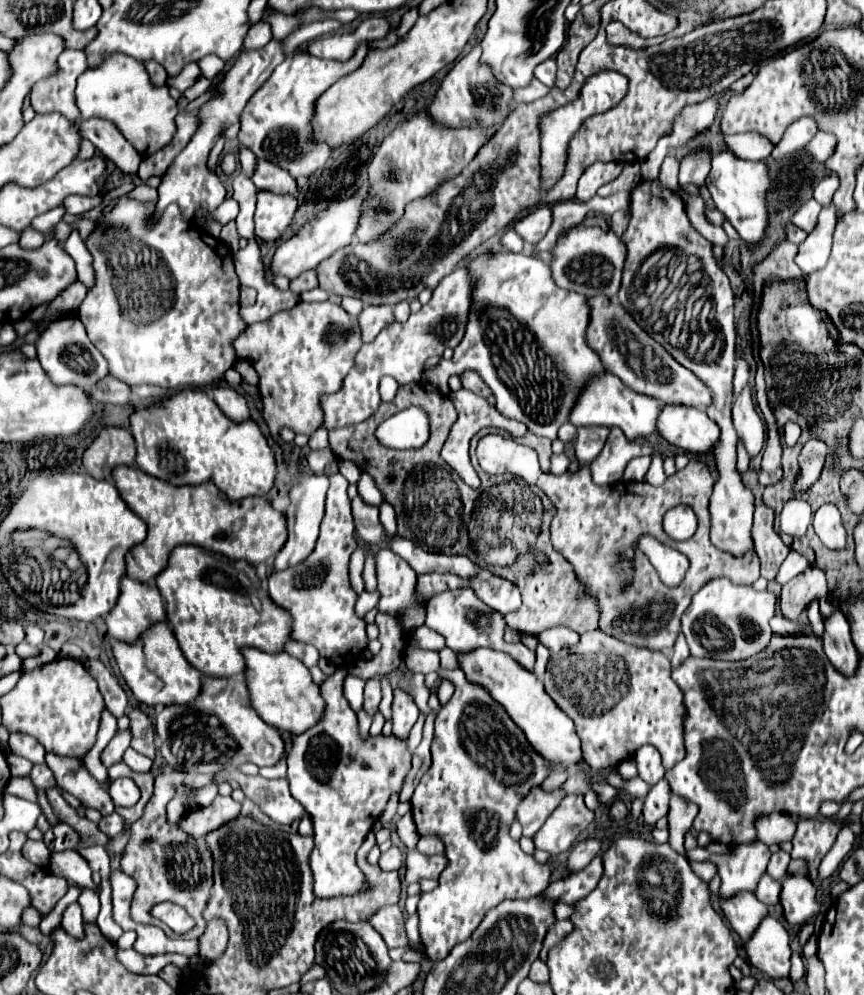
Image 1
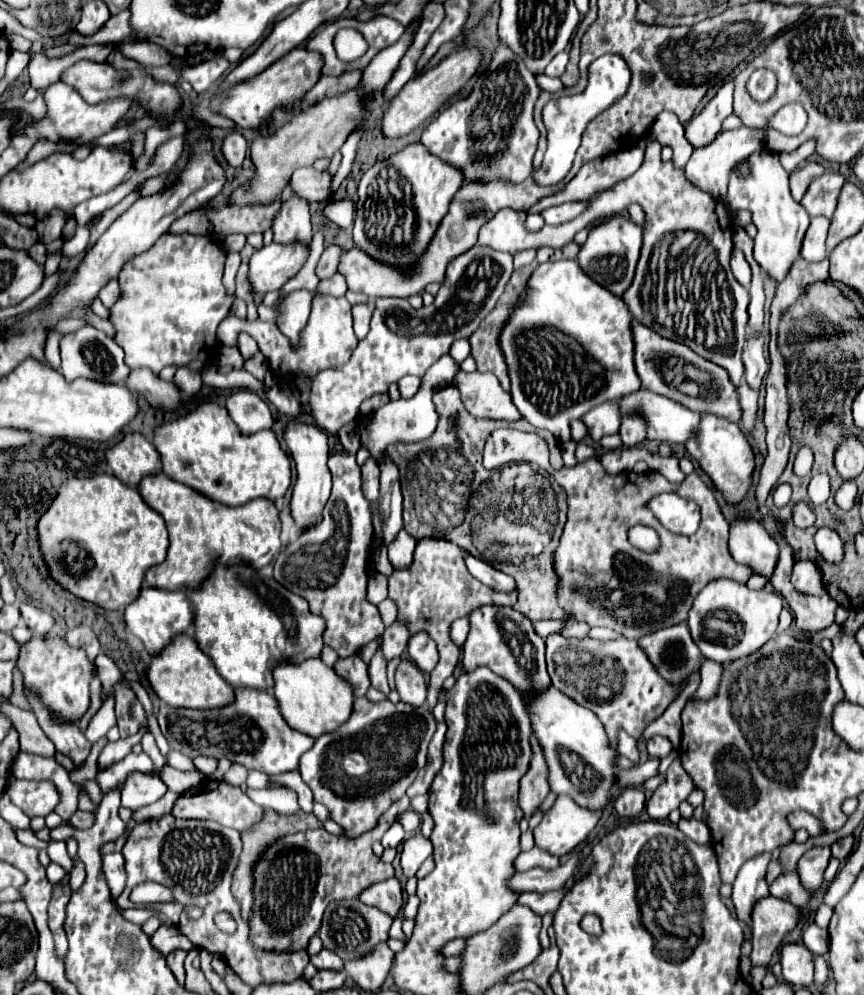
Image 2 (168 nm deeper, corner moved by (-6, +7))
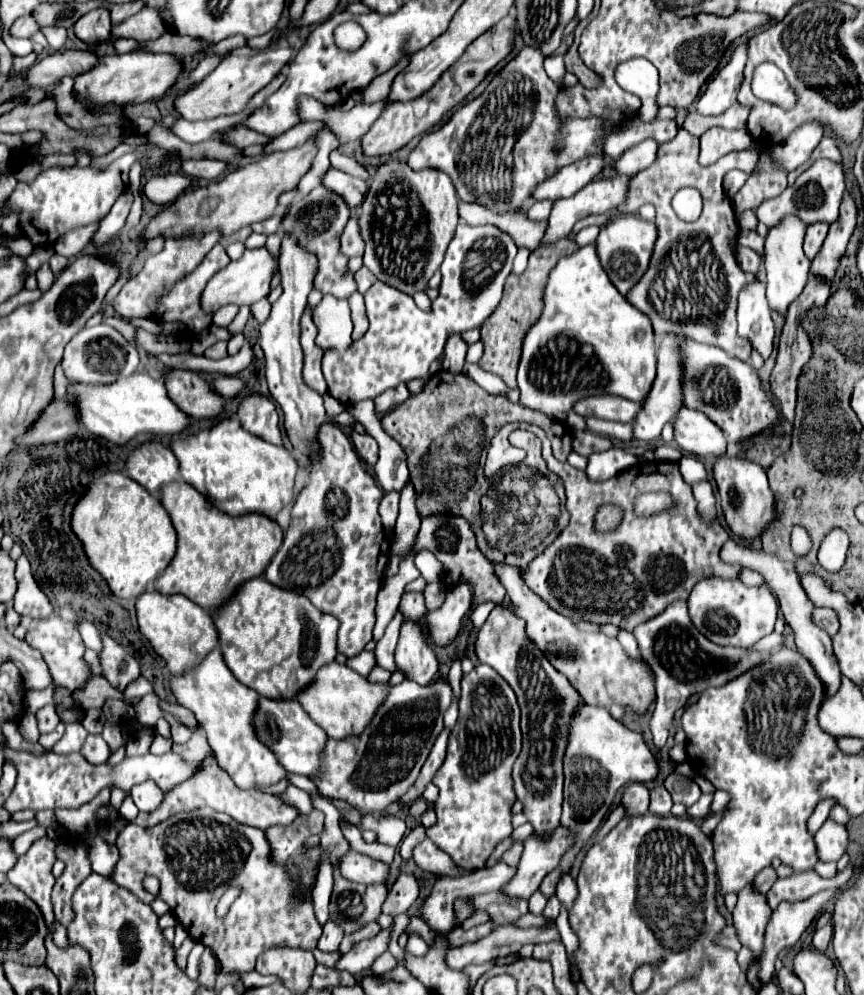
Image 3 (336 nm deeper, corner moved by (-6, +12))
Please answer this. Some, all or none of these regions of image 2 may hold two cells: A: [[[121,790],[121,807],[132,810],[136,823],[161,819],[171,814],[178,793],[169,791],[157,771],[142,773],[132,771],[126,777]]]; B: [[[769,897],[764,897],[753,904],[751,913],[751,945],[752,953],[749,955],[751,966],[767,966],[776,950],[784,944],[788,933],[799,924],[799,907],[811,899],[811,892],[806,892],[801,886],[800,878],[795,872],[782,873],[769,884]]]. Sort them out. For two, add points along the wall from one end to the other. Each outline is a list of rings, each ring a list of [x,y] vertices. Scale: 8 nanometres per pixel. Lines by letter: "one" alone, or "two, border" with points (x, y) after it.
A: two, border (168, 789), (157, 800), (141, 806), (134, 813)
B: two, border (770, 895), (787, 900), (797, 906)

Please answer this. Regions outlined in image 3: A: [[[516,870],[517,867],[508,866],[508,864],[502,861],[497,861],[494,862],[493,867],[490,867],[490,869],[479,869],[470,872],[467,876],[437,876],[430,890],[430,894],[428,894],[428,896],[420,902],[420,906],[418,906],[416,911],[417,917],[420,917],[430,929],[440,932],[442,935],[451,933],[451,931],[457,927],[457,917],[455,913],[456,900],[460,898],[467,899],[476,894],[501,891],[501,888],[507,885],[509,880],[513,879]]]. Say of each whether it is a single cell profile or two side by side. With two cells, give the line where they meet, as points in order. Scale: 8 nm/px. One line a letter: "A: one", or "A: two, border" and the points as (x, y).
A: one

